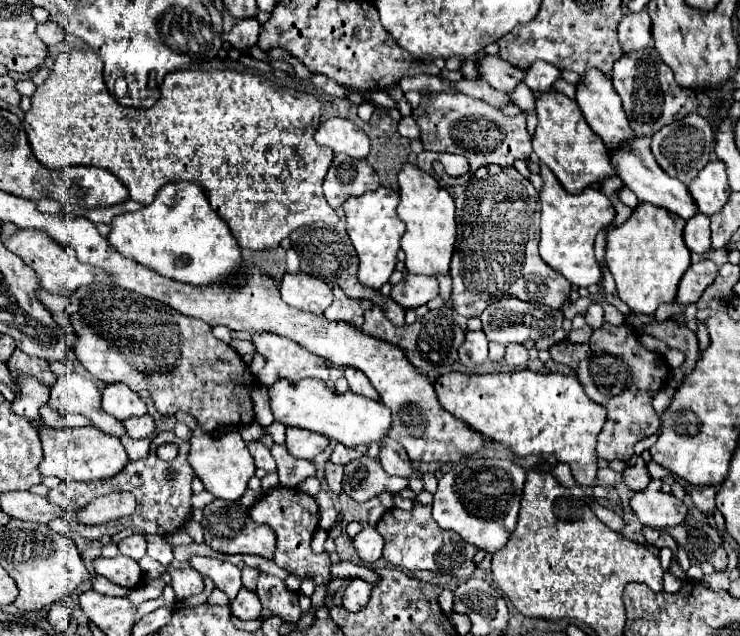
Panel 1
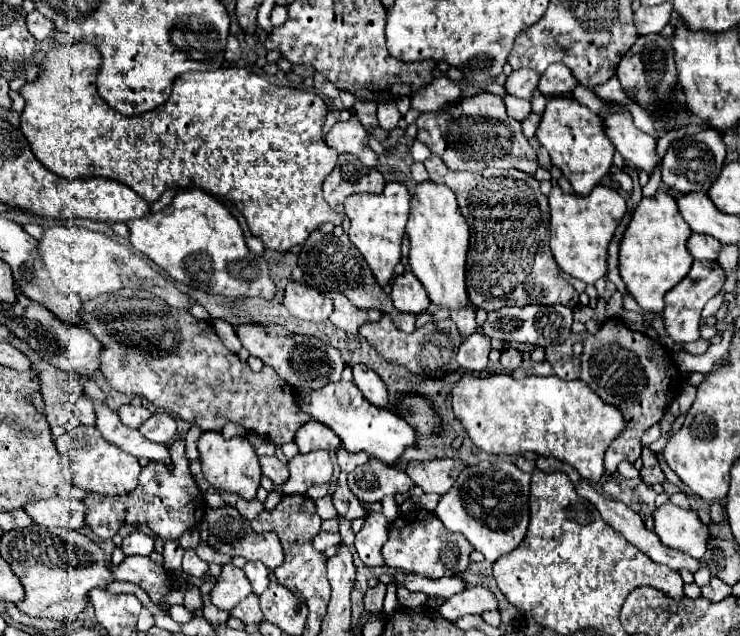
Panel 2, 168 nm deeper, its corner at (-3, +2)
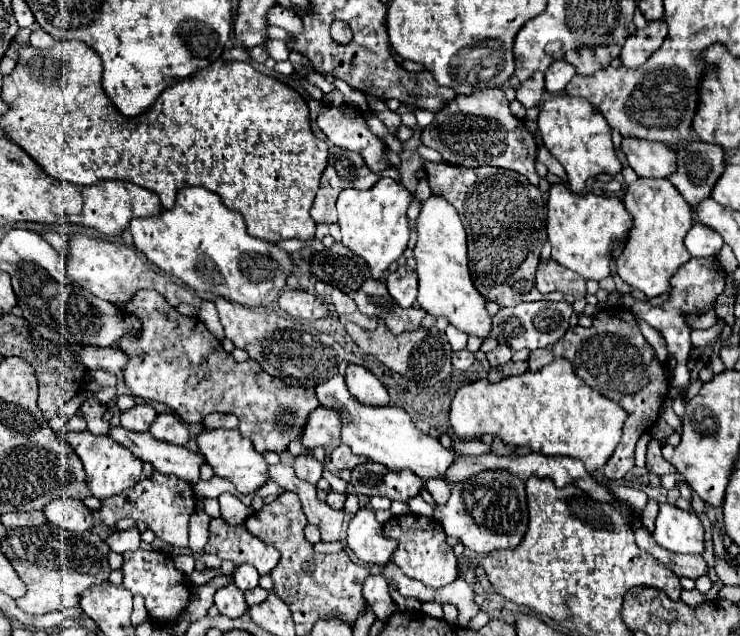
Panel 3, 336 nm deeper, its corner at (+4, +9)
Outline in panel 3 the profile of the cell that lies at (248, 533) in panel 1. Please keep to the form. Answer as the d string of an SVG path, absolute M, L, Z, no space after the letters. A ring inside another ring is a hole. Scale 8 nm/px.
M222 517L210 521L210 539L204 549L234 565L250 563L260 575L270 573L280 561L276 547L264 545L264 541L252 537L244 525L228 525Z

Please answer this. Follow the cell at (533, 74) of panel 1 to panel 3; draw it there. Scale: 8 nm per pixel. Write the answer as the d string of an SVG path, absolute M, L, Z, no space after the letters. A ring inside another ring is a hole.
M554 61L546 73L546 91L560 93L568 85L568 81L576 75L576 69L566 61Z

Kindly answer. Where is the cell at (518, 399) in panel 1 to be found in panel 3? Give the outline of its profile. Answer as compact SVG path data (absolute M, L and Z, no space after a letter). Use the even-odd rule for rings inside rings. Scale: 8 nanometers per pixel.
M556 357L550 365L536 373L506 377L498 383L486 379L460 387L452 399L450 425L460 439L476 439L482 435L500 435L508 445L528 445L540 455L566 455L580 459L592 473L606 465L620 437L626 411L588 389L574 373L566 357Z

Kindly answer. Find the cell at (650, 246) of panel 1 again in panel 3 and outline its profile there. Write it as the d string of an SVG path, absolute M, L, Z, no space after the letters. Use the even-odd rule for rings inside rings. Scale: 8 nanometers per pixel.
M636 179L626 187L622 201L634 217L634 227L624 251L616 259L618 275L634 289L640 289L648 299L668 293L672 289L670 277L690 259L684 237L692 227L692 209L670 181Z

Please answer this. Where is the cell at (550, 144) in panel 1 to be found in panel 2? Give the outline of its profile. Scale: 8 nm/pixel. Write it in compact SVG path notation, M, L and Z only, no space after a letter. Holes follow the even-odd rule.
M555 96L547 100L547 108L537 128L537 140L549 152L551 162L561 170L561 174L571 182L573 190L581 196L587 196L591 188L597 186L613 166L615 148L605 138L603 118L571 96Z

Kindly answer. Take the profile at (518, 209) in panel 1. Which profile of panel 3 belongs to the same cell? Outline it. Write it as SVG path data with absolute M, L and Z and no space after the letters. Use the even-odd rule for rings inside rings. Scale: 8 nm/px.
M446 163L424 165L434 195L442 195L460 215L468 233L468 261L476 289L486 301L512 307L526 301L558 301L562 293L536 291L536 267L546 241L546 211L542 193L530 181L508 169L464 169Z

